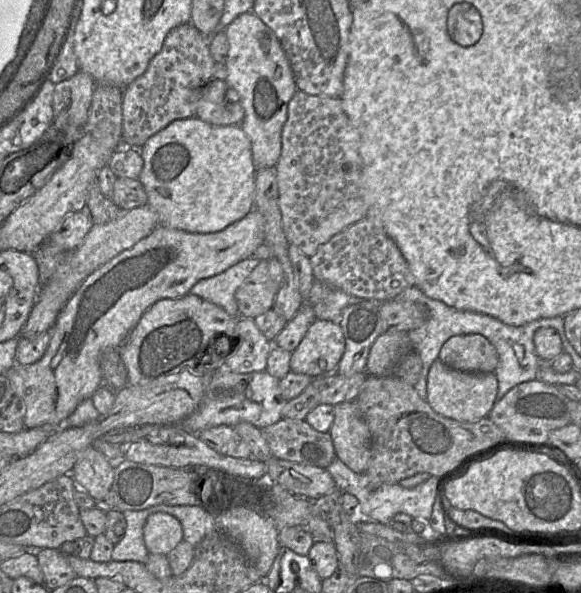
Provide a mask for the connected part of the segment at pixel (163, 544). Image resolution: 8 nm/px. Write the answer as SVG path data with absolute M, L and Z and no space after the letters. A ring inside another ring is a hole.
M157 512L147 518L143 536L149 553L168 555L183 540L183 529L176 517Z

